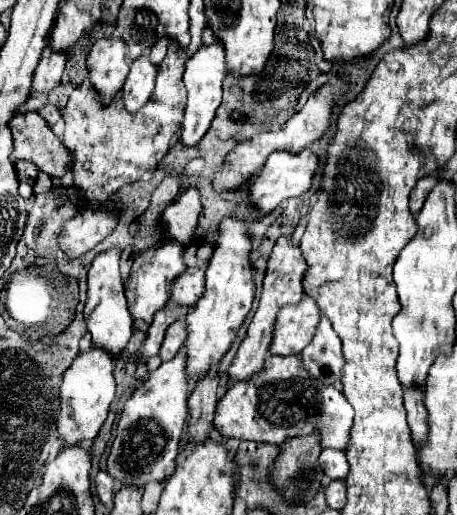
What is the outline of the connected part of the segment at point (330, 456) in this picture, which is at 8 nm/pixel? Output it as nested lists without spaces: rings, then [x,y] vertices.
[[[323,449],[319,455],[319,463],[327,477],[331,479],[345,479],[349,473],[349,463],[345,451],[339,449]]]

